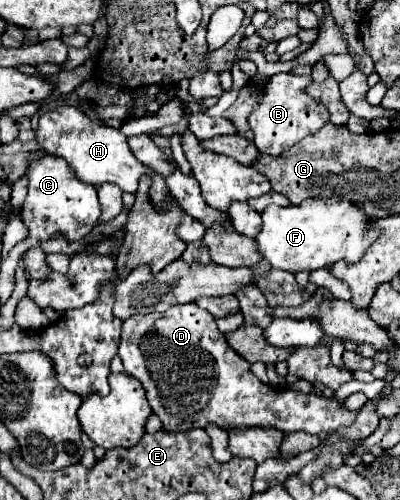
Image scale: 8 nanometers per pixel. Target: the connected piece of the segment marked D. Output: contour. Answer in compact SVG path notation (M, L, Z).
M196 303L174 305L166 313L132 315L122 323L118 355L124 363L124 371L136 377L146 389L148 403L160 417L166 431L186 431L216 423L226 431L238 427L274 427L282 429L284 433L304 431L310 435L320 435L330 433L342 425L350 425L356 417L356 411L344 409L336 399L326 399L322 395L304 395L282 387L276 389L256 379L250 371L250 363L234 353L234 349L226 343L224 333L214 323L214 317L208 311L202 311Z

